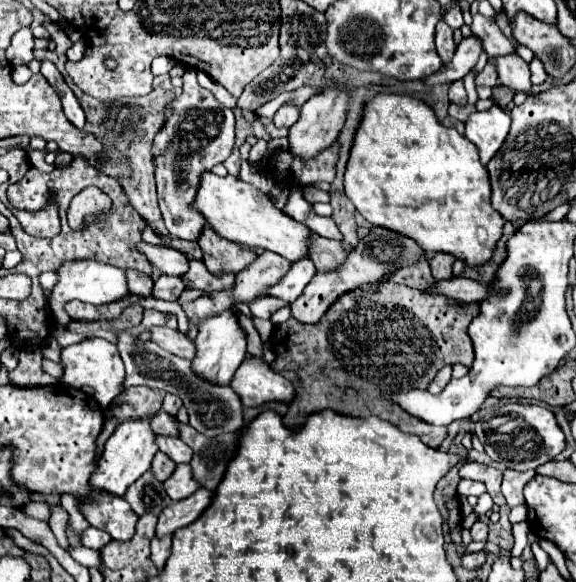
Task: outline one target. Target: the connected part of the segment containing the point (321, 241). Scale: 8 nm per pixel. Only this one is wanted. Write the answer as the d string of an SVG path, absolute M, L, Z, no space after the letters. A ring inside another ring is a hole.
M314 235L314 239L310 241L310 259L322 273L336 271L348 259L348 251L342 247L340 241Z

